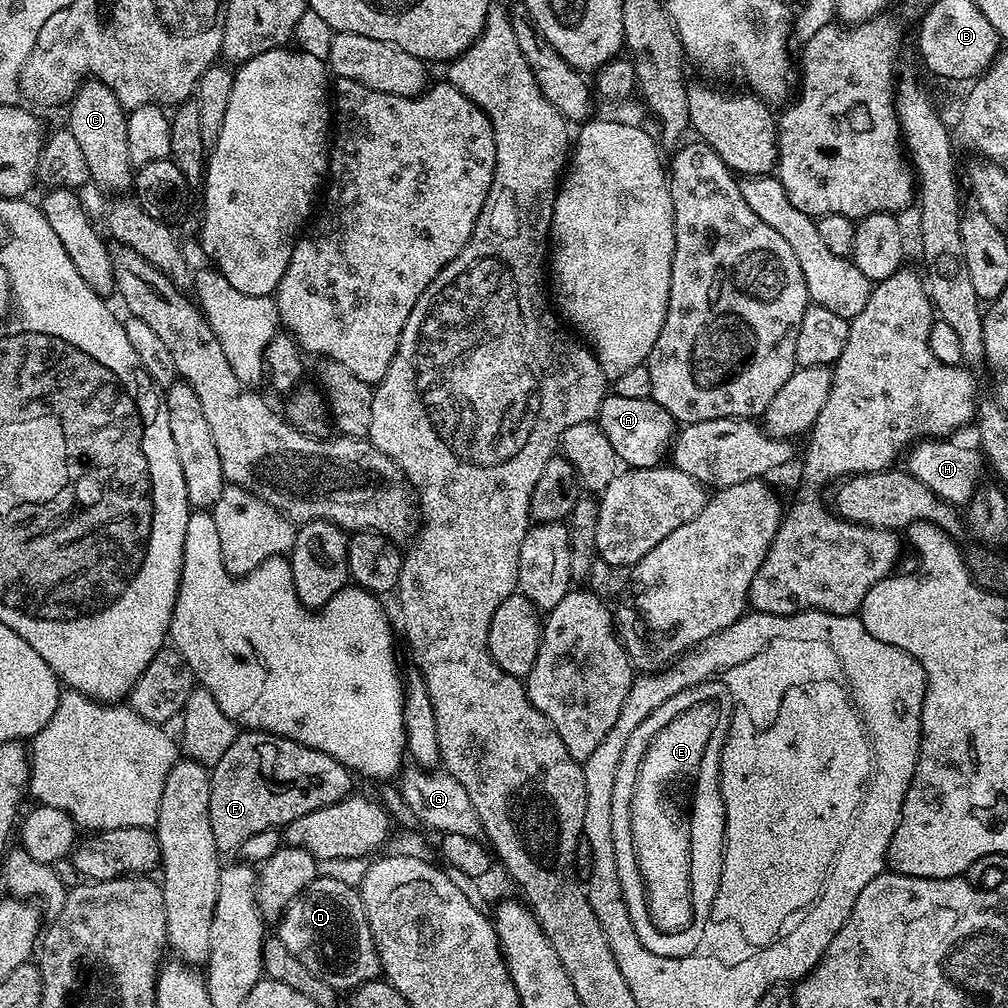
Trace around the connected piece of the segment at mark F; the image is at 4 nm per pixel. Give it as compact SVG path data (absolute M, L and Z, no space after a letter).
M244 730L226 750L220 761L211 769L210 779L210 826L214 830L214 842L221 853L235 853L253 834L262 834L266 830L283 829L285 824L310 814L310 810L322 810L334 802L344 800L353 791L353 773L342 762L330 758L330 754L302 746L290 738L275 736L269 732Z

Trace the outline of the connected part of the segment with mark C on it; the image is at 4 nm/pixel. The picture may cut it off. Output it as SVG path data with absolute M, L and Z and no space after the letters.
M89 78L77 88L76 95L72 97L66 111L68 111L66 131L74 134L78 146L82 150L82 158L86 158L91 183L93 185L96 183L102 191L112 192L111 194L127 193L134 184L134 169L130 162L130 149L126 142L126 122L128 118L126 109L118 102L114 90L110 90L110 86L106 86L101 80Z

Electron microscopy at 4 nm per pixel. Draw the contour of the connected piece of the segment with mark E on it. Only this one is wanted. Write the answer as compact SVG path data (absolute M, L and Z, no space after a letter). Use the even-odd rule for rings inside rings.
M716 692L714 696L708 696L708 698L698 698L691 702L691 705L678 710L664 726L660 726L648 740L638 764L636 764L636 774L634 774L634 782L632 782L632 788L630 788L630 798L620 802L620 790L614 792L614 798L612 799L612 829L614 830L614 858L618 861L618 882L622 882L622 894L626 898L626 910L630 910L630 922L634 922L634 930L638 934L638 938L642 942L642 946L646 946L646 950L651 952L656 949L656 922L666 928L666 930L676 930L680 926L684 926L688 922L688 896L686 896L686 860L694 860L692 852L694 852L694 832L692 832L692 824L694 824L694 804L698 802L692 802L692 798L698 794L698 782L700 782L700 770L704 766L704 760L708 758L708 754L717 754L716 746L723 746L724 740L718 738L718 732L722 732L718 720L722 716L722 706L720 704L720 692ZM632 848L636 851L636 868L640 871L641 880L632 880Z

